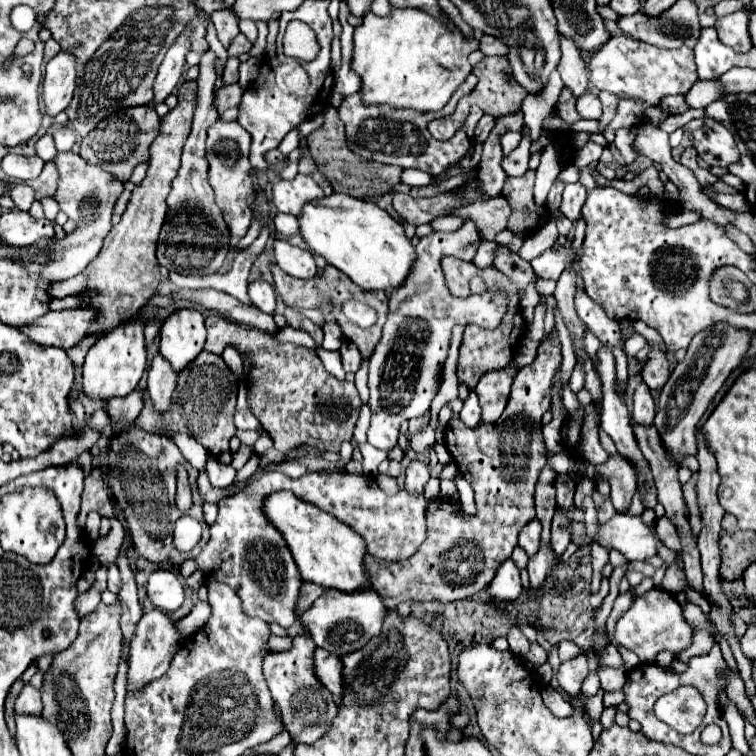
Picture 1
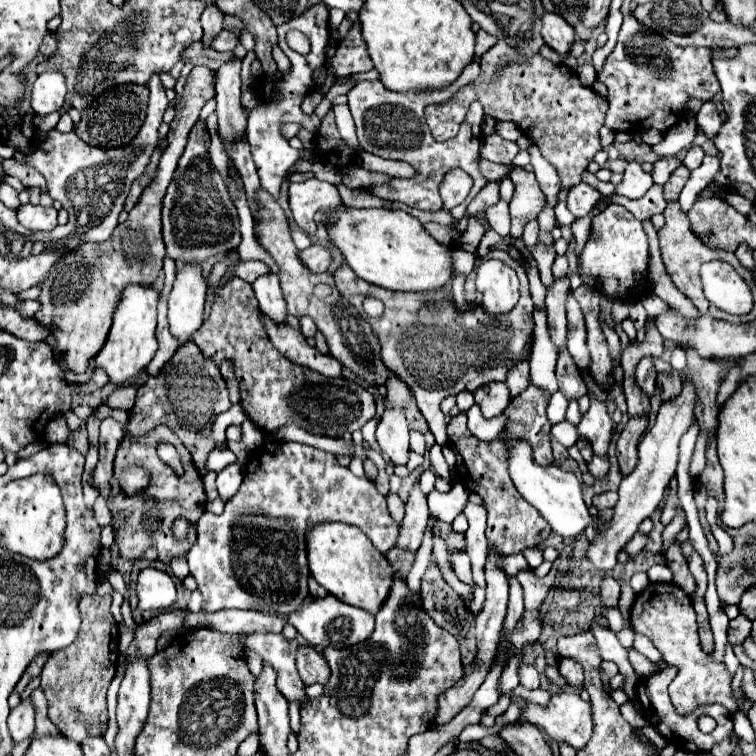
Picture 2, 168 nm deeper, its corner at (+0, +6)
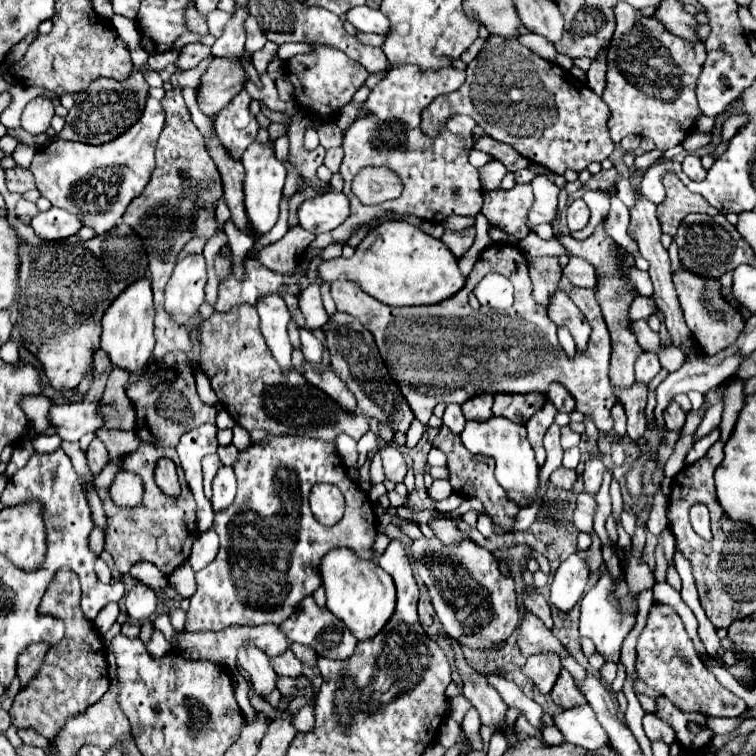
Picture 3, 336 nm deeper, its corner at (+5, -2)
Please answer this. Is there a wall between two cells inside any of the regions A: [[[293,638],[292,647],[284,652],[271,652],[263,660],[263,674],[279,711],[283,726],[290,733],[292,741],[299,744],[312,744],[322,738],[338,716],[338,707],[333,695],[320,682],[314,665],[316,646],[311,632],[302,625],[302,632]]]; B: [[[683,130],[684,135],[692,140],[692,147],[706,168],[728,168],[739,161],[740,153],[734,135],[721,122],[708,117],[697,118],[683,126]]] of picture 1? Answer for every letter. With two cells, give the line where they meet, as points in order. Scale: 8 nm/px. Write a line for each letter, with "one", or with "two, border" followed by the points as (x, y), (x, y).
A: one
B: one

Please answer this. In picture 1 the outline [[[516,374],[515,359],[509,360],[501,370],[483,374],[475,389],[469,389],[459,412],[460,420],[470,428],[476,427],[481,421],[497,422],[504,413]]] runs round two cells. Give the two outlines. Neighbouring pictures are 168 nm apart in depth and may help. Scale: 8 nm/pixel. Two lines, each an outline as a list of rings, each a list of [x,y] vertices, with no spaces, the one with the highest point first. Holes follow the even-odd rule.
[[[511,359],[501,370],[491,370],[482,375],[475,386],[481,408],[481,421],[497,422],[502,417],[516,374],[517,362]]]
[[[469,389],[469,394],[463,401],[463,406],[459,413],[460,420],[470,428],[476,427],[481,422],[481,408],[475,389]]]

